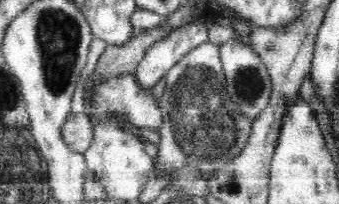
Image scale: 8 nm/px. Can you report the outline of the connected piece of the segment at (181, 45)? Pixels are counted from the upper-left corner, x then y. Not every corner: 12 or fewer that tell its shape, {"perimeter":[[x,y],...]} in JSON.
{"perimeter":[[198,19],[147,49],[135,72],[151,90],[189,52],[207,41]]}

